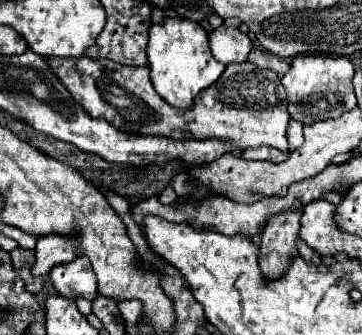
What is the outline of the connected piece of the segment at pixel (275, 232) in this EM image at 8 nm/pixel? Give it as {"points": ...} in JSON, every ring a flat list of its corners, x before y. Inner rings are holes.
{"points":[[295,204,293,208,273,216,261,236,259,250,259,266,267,280,277,280,285,274,293,256,297,256,297,232,299,218,303,212,303,204]]}

